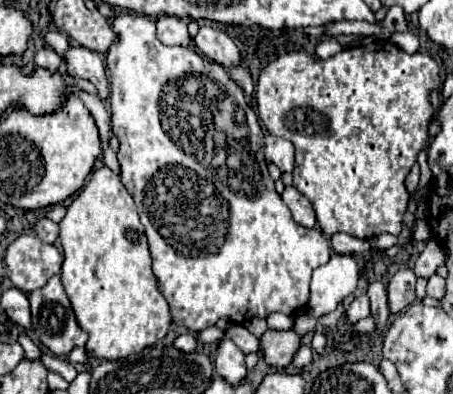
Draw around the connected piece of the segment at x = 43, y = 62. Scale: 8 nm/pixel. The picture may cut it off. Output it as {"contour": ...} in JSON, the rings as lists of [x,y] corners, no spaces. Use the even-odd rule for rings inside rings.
{"contour":[[[43,47],[39,49],[34,56],[35,65],[41,69],[47,69],[49,73],[57,73],[61,67],[61,57],[51,49],[51,47]]]}

